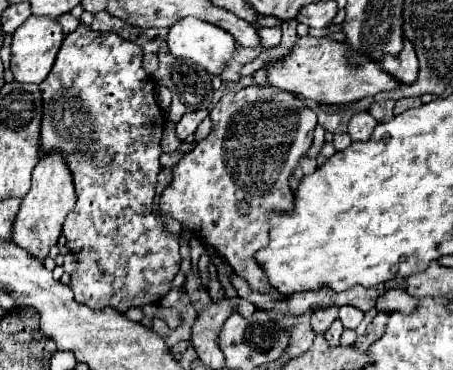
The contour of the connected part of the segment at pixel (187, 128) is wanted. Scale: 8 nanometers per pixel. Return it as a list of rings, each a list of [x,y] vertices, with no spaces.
[[[200,109],[199,111],[193,111],[183,115],[183,119],[177,123],[177,135],[181,141],[185,141],[189,135],[195,133],[197,125],[209,116],[209,111],[207,109]]]

